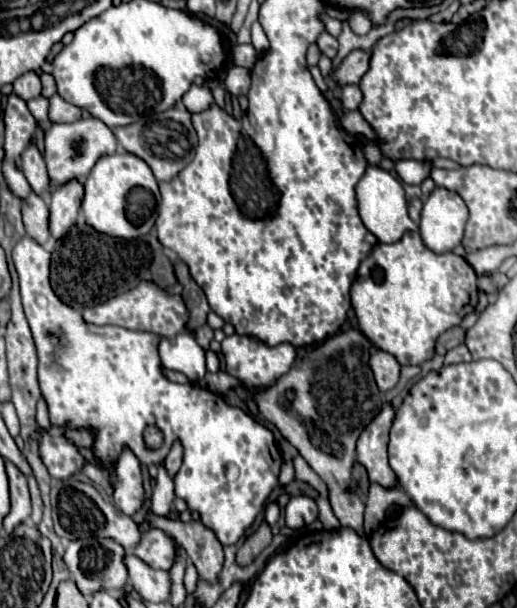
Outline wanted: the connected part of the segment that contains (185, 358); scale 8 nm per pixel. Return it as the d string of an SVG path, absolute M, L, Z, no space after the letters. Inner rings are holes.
M177 333L175 337L159 339L159 357L165 369L185 374L189 380L202 379L206 370L206 352L197 345L191 333Z

